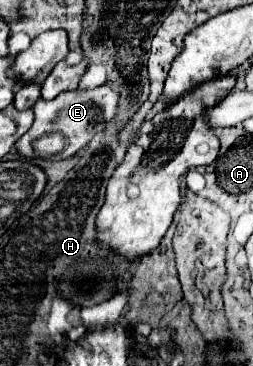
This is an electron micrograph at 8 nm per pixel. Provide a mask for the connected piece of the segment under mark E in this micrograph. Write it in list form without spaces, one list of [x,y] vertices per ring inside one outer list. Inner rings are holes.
[[[103,83],[95,89],[75,89],[75,91],[63,91],[61,95],[57,95],[51,101],[39,99],[33,105],[35,111],[35,121],[31,125],[31,129],[17,141],[17,149],[23,157],[33,159],[37,157],[37,151],[33,149],[33,141],[47,135],[47,133],[61,133],[65,137],[65,149],[61,153],[55,155],[55,159],[67,159],[73,157],[81,147],[85,147],[97,133],[101,133],[105,129],[105,125],[115,117],[117,113],[117,105],[119,105],[119,91],[115,91],[109,83]]]

